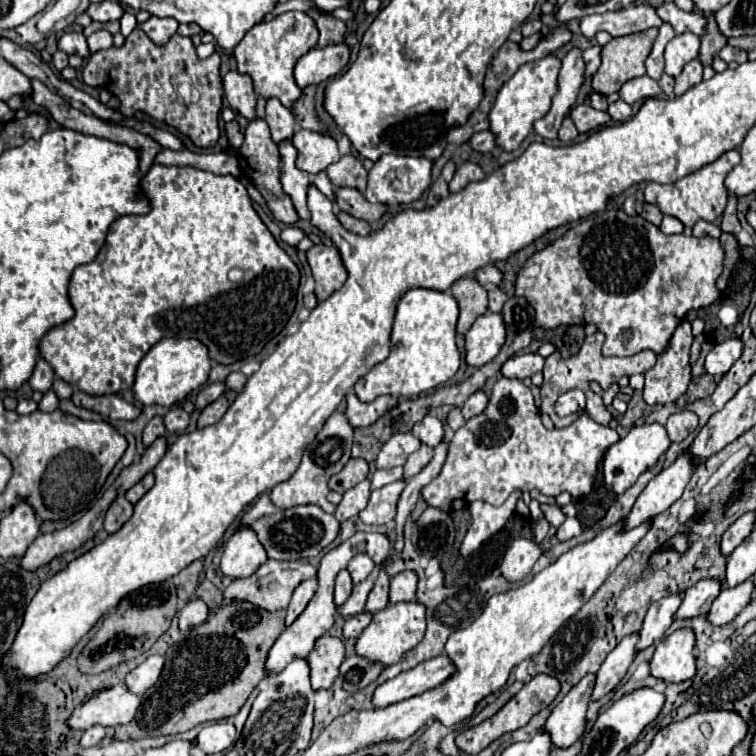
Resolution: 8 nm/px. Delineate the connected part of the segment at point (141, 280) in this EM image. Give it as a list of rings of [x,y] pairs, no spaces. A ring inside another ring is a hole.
[[[153,164],[153,168],[143,176],[141,188],[149,196],[149,200],[151,200],[151,212],[145,214],[145,216],[121,216],[121,218],[117,218],[111,224],[107,240],[105,240],[107,244],[101,250],[101,254],[95,258],[95,262],[79,266],[73,272],[73,276],[71,276],[69,300],[71,300],[71,304],[75,308],[75,316],[71,320],[63,322],[63,324],[51,328],[43,336],[43,340],[39,344],[41,356],[53,366],[53,370],[55,370],[55,374],[59,378],[69,382],[73,388],[79,388],[79,390],[83,390],[87,394],[95,394],[95,396],[117,394],[121,390],[131,388],[133,380],[135,380],[135,370],[137,370],[139,360],[149,352],[149,348],[153,344],[157,344],[163,338],[179,338],[179,336],[181,338],[195,338],[195,340],[199,340],[199,342],[203,342],[207,346],[209,358],[219,362],[219,364],[233,364],[233,362],[243,360],[243,358],[253,358],[255,354],[259,354],[263,350],[263,346],[273,336],[277,336],[283,330],[283,326],[287,324],[287,320],[291,318],[291,314],[295,310],[295,296],[297,296],[297,286],[299,286],[299,278],[301,278],[299,268],[289,258],[289,254],[277,244],[277,240],[273,238],[269,228],[263,224],[263,220],[259,218],[259,214],[255,212],[255,208],[251,204],[247,188],[239,182],[239,178],[233,178],[231,174],[217,176],[217,174],[203,172],[203,170],[197,170],[197,168],[191,168],[191,166],[161,166],[161,164]],[[233,268],[239,268],[239,270],[245,272],[243,282],[253,282],[255,284],[257,296],[253,298],[253,304],[245,302],[243,306],[239,306],[239,294],[237,294],[237,298],[233,298],[233,294],[227,296],[227,292],[231,292],[231,288],[235,286],[235,282],[231,282],[227,278],[229,270],[233,270]]]

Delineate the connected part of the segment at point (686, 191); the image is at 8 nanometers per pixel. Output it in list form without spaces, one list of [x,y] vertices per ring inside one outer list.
[[[729,150],[723,156],[719,156],[715,162],[699,168],[697,172],[687,174],[685,178],[671,182],[671,184],[657,184],[657,182],[649,182],[645,188],[645,202],[657,204],[661,208],[663,214],[675,216],[679,218],[685,226],[693,228],[697,220],[707,220],[707,222],[715,222],[727,204],[727,190],[723,186],[725,176],[729,174],[729,170],[739,162],[739,152],[737,150]]]

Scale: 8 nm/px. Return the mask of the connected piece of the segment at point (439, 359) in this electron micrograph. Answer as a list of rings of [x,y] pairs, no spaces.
[[[413,288],[397,304],[397,314],[391,334],[391,354],[379,362],[357,384],[359,400],[373,402],[377,396],[417,396],[455,376],[459,370],[461,354],[457,350],[457,316],[459,306],[449,292]]]

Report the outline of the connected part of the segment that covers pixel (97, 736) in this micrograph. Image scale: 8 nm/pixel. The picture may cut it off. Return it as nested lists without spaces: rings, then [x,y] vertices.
[[[93,726],[89,730],[83,732],[81,740],[79,740],[79,746],[81,748],[91,748],[91,746],[97,746],[105,736],[105,728],[103,726]]]

